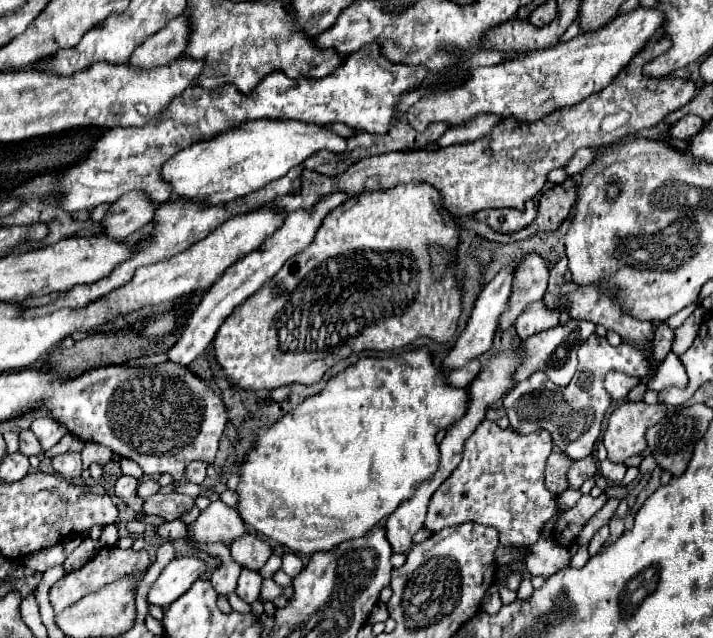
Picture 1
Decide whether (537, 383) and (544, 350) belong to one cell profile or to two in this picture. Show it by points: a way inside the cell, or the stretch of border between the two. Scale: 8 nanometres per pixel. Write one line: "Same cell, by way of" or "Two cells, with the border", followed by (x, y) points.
Two cells, with the border (513, 383), (523, 382), (534, 372), (542, 371), (546, 373), (546, 376), (555, 385), (565, 388), (576, 373), (579, 364), (577, 351), (583, 342)

